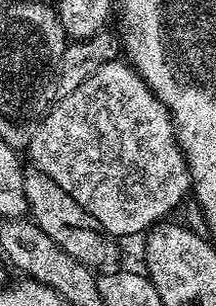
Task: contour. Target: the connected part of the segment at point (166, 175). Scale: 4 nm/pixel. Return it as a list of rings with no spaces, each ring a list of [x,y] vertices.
[[[112,61],[101,65],[96,72],[73,90],[66,97],[59,100],[50,111],[47,112],[44,119],[38,120],[37,126],[31,132],[31,142],[29,144],[29,152],[31,151],[31,159],[36,168],[45,172],[49,177],[53,177],[53,181],[57,181],[57,185],[61,185],[61,189],[65,189],[65,193],[69,193],[69,197],[73,197],[73,201],[77,201],[77,205],[81,205],[81,209],[85,209],[92,215],[96,221],[103,227],[104,231],[112,237],[120,237],[119,235],[139,235],[155,226],[156,223],[166,220],[167,215],[183,198],[188,198],[191,190],[191,174],[187,168],[187,157],[182,149],[179,148],[179,142],[175,136],[175,122],[171,120],[171,113],[167,110],[167,106],[147,88],[147,83],[138,75],[126,61]]]

